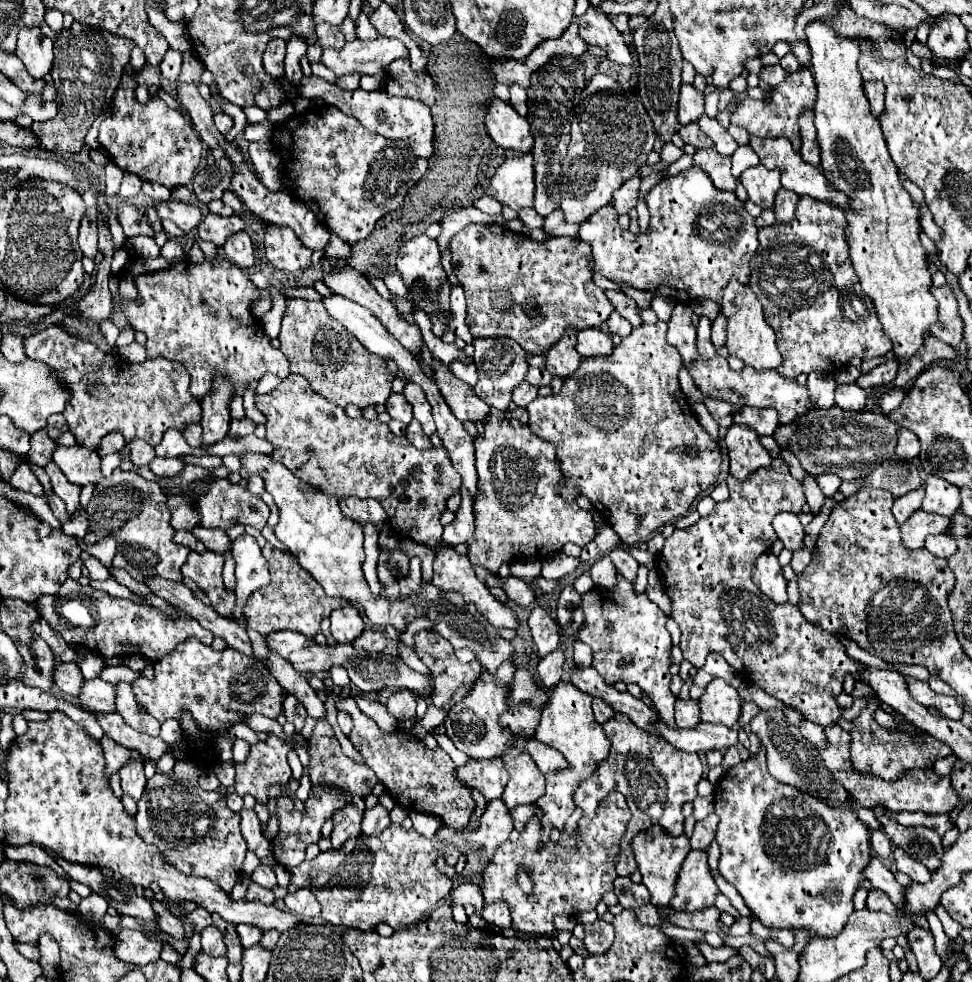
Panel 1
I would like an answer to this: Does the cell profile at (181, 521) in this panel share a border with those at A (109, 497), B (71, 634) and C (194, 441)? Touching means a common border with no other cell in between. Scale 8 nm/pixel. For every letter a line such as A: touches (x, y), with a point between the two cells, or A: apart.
A: touches (170, 515)
B: apart
C: apart

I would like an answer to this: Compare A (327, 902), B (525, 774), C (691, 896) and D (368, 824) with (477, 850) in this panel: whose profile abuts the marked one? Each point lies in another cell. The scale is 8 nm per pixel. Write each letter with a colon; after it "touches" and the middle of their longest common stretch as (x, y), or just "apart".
A: touches (467, 832)
B: touches (504, 803)
C: apart
D: apart

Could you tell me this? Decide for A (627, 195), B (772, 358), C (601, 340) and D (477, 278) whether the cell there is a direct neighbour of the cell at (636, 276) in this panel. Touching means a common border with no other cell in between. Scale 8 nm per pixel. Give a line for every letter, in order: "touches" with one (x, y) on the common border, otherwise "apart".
A: touches (615, 209)
B: touches (727, 285)
C: apart
D: touches (590, 246)

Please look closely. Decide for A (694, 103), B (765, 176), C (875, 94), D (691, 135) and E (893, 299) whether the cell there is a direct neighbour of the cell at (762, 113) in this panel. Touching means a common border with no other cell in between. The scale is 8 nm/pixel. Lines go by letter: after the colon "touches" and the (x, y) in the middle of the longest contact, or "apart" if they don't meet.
A: apart
B: apart
C: apart
D: apart
E: touches (815, 86)

